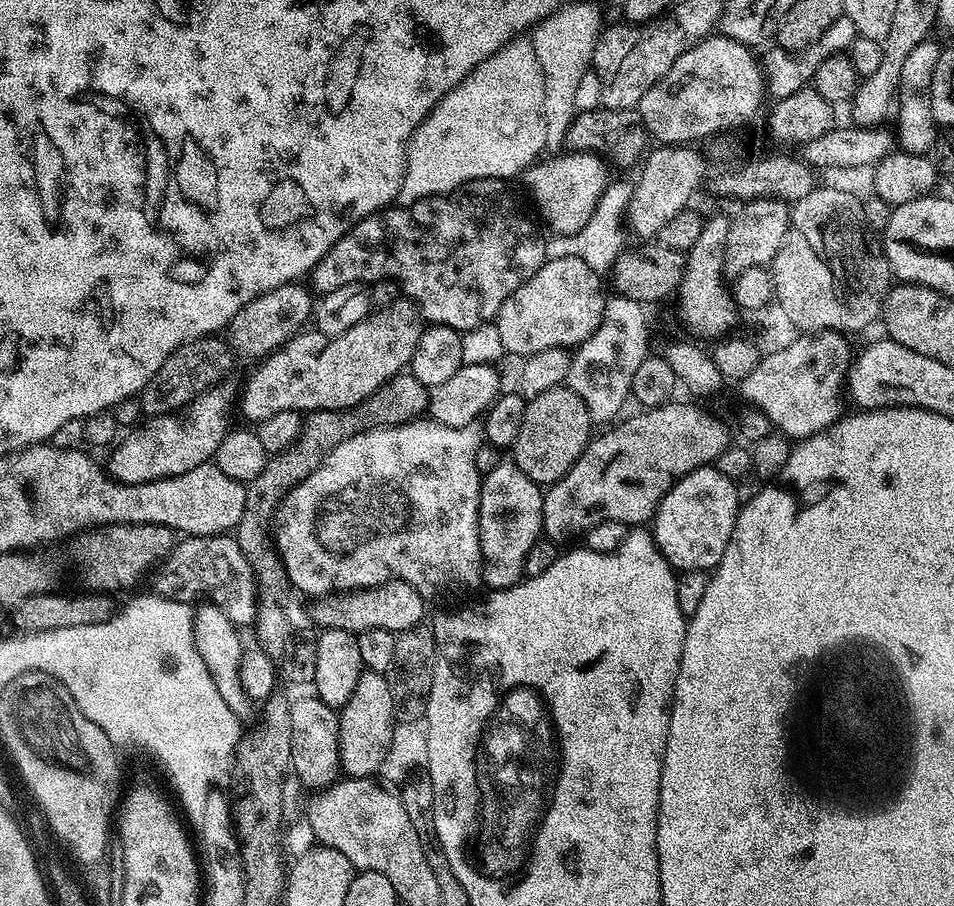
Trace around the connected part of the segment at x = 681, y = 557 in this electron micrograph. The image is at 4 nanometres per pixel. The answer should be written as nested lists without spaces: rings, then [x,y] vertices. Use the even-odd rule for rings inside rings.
[[[715,466],[696,468],[672,485],[657,506],[650,524],[652,539],[673,569],[680,572],[715,569],[722,554],[726,554],[741,507],[735,480],[726,478],[726,474],[719,472]]]

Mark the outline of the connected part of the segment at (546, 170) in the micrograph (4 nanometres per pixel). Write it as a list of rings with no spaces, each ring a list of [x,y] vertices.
[[[569,151],[568,156],[564,155],[556,154],[548,158],[552,160],[534,165],[528,172],[528,188],[532,191],[532,200],[537,210],[544,215],[543,223],[548,223],[553,233],[572,236],[595,217],[596,203],[608,187],[610,175],[605,161],[589,152]]]

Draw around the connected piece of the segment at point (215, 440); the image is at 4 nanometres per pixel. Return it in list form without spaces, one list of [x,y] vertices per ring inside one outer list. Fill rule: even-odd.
[[[217,386],[203,392],[188,405],[186,415],[188,417],[184,421],[176,420],[180,418],[172,414],[145,419],[145,424],[138,425],[111,449],[112,457],[108,466],[106,464],[107,475],[122,484],[141,484],[186,474],[186,470],[194,470],[194,466],[209,463],[215,457],[222,438],[230,430],[227,390],[224,386]]]

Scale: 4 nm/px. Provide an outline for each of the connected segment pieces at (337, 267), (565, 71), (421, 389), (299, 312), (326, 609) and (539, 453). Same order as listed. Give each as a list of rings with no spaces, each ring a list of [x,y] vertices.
[[[507,179],[469,180],[462,190],[443,196],[427,196],[425,200],[419,200],[407,206],[389,206],[379,214],[373,214],[366,217],[365,220],[359,220],[353,228],[348,229],[345,236],[338,238],[338,242],[334,242],[334,246],[330,246],[328,253],[312,267],[310,281],[312,280],[313,285],[311,284],[311,287],[317,293],[323,294],[351,284],[369,286],[375,283],[376,280],[395,280],[399,285],[399,291],[415,304],[421,317],[429,325],[455,328],[457,332],[463,334],[469,328],[495,321],[496,315],[500,312],[502,302],[506,302],[506,298],[510,298],[510,294],[514,294],[514,290],[518,290],[518,286],[522,286],[522,282],[526,282],[532,277],[544,265],[546,259],[546,240],[545,237],[540,237],[541,225],[539,223],[536,225],[524,213],[524,208],[520,205],[519,198],[512,193],[512,188],[508,184],[511,183]]]
[[[566,2],[557,12],[551,12],[545,20],[531,29],[530,39],[534,54],[538,54],[540,69],[544,75],[544,101],[542,110],[546,118],[546,142],[543,147],[556,154],[565,147],[566,132],[574,122],[577,110],[574,106],[577,87],[582,74],[592,68],[592,55],[602,31],[602,12],[592,4]]]
[[[401,374],[390,378],[377,392],[370,394],[353,408],[307,413],[298,442],[294,442],[290,450],[269,459],[262,474],[258,474],[258,478],[251,481],[251,491],[277,492],[277,497],[280,498],[287,496],[289,490],[297,488],[310,473],[318,470],[321,462],[345,438],[354,438],[358,433],[368,432],[372,428],[396,428],[400,424],[411,424],[413,420],[421,419],[427,413],[429,399],[429,389],[425,388],[422,382],[418,382],[416,376]]]
[[[300,282],[283,284],[272,292],[263,292],[258,298],[246,302],[246,306],[242,306],[238,314],[234,314],[231,324],[226,329],[231,347],[239,355],[241,352],[244,356],[263,358],[277,352],[287,340],[293,340],[295,336],[305,331],[307,324],[304,323],[307,320],[309,323],[314,316],[314,296],[302,285]]]
[[[387,580],[377,588],[354,588],[350,592],[337,592],[321,599],[316,608],[316,620],[321,629],[333,628],[346,630],[350,633],[362,630],[390,630],[391,632],[405,632],[421,623],[425,619],[425,597],[418,594],[414,586],[405,580]]]
[[[551,388],[527,401],[518,438],[510,449],[511,459],[526,478],[541,486],[551,486],[572,469],[574,462],[578,462],[593,435],[594,425],[590,410],[586,410],[586,402],[582,402],[572,388]]]

